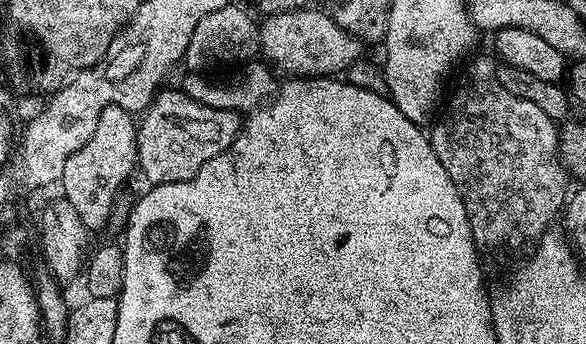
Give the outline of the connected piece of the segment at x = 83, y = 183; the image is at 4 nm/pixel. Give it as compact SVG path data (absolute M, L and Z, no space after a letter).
M107 107L97 117L97 129L65 161L65 173L61 180L62 198L73 205L77 217L81 217L81 225L87 227L88 232L95 233L111 221L113 210L117 205L115 198L119 190L127 183L131 174L136 174L138 164L138 129L137 119L134 114L120 107Z

